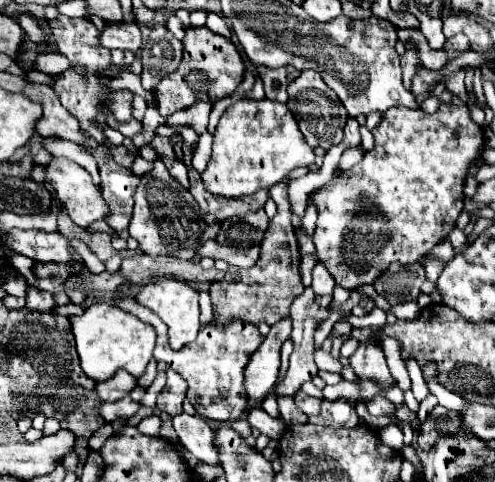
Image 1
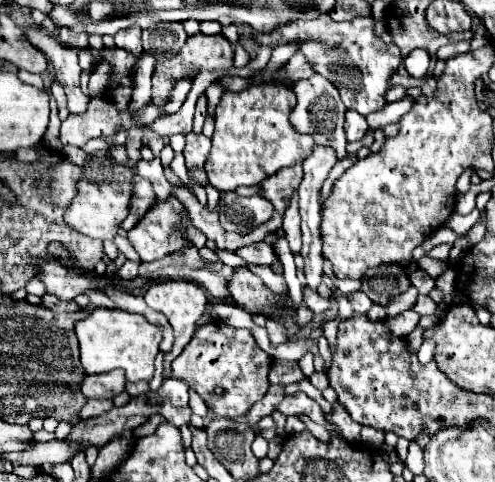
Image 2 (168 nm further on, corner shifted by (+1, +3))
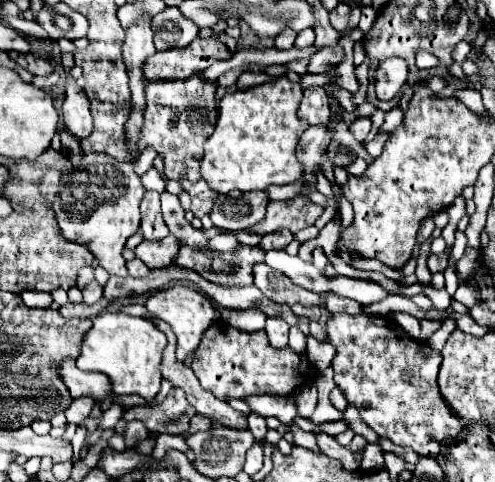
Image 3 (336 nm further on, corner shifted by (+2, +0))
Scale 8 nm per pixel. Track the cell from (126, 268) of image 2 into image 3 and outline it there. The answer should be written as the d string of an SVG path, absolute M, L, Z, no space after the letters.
M132 259L132 261L128 261L126 267L128 267L128 273L130 273L132 277L144 277L144 275L150 273L150 269L148 269L140 259Z

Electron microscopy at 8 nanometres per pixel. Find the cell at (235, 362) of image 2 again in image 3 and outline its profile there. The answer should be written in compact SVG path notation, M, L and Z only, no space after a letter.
M228 323L212 325L192 359L192 371L196 373L200 385L212 391L218 399L244 399L248 395L290 395L300 385L306 385L314 377L314 367L310 365L306 353L296 353L294 349L274 349L268 343L266 331L240 331Z

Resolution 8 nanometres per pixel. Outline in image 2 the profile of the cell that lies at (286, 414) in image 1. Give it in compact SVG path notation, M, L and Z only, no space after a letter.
M299 418L305 426L307 426L307 430L315 436L315 438L319 438L321 442L329 442L329 432L323 428L323 426L317 426L311 418Z

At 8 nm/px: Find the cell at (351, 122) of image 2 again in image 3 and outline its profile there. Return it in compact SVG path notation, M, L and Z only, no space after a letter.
M358 119L352 127L350 133L354 135L356 141L364 141L364 137L370 133L370 119Z

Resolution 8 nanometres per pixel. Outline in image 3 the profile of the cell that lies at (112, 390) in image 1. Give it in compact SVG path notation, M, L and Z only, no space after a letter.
M74 359L60 363L56 367L56 373L60 373L60 379L64 381L64 385L68 387L72 397L90 395L94 399L102 399L102 407L112 405L108 399L108 393L112 393L110 381L108 381L108 377L104 377L104 373L84 373L76 367Z

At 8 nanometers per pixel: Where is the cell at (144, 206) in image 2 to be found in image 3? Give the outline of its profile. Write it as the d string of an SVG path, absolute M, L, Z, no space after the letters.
M148 191L140 203L140 213L142 213L142 225L140 231L144 233L146 239L164 239L170 231L162 219L160 211L160 193Z

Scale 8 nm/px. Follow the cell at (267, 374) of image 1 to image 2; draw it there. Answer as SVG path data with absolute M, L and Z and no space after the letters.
M267 320L267 332L269 332L269 338L271 338L271 344L273 346L279 346L287 340L287 328L279 322L279 320Z

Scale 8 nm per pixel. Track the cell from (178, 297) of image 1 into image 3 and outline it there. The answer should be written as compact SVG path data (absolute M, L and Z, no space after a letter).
M174 285L166 291L160 291L160 293L152 293L146 301L146 309L150 313L154 313L158 319L166 321L172 331L176 333L176 339L178 339L178 349L176 349L176 359L182 363L198 345L200 345L200 339L204 335L204 331L214 323L216 319L216 307L212 305L210 299L202 297L200 293L196 293L194 289L186 287L186 285Z

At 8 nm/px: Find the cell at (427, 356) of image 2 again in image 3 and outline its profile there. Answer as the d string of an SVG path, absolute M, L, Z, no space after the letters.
M390 313L390 319L394 319L408 335L412 335L414 339L420 339L420 321L416 317L406 313Z

